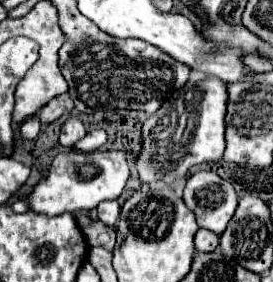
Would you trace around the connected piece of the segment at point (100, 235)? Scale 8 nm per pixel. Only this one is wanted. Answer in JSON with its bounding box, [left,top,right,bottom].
[81,221,115,251]

